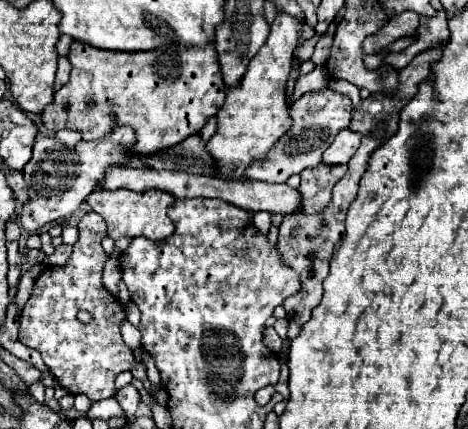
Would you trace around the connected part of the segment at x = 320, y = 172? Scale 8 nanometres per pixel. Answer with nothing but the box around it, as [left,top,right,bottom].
[298,163,346,215]

